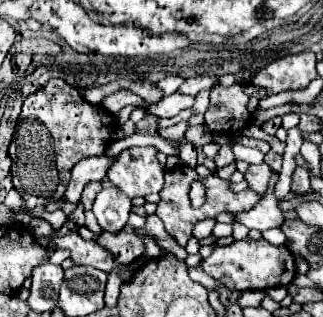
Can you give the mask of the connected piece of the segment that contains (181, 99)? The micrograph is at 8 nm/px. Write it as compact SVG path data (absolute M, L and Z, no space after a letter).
M176 92L176 94L172 94L172 96L164 96L160 102L152 104L150 110L146 110L146 112L154 114L154 116L158 116L158 118L172 118L172 116L176 116L180 110L192 108L192 106L194 106L194 100L196 100L196 96L186 96L186 94Z

